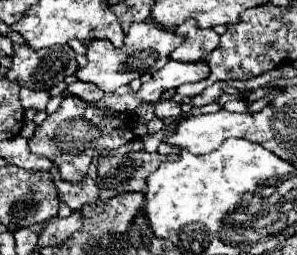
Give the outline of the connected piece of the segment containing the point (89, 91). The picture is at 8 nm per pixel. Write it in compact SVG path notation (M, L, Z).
M75 82L75 84L71 84L71 86L65 90L65 94L79 96L81 100L87 100L87 102L99 102L101 98L109 96L109 94L97 90L97 86L89 84L89 82Z

